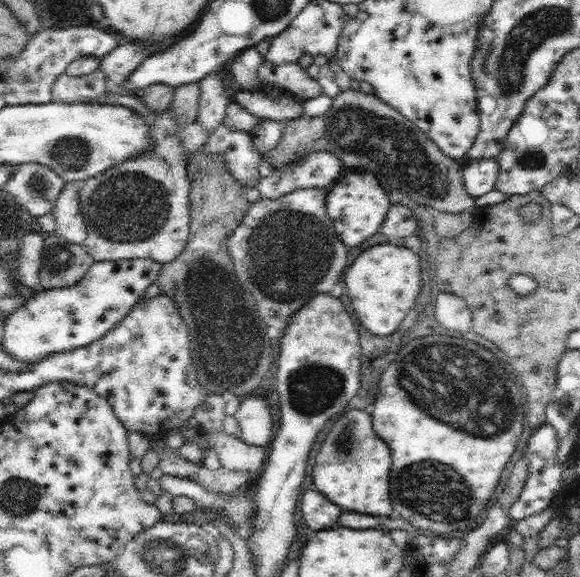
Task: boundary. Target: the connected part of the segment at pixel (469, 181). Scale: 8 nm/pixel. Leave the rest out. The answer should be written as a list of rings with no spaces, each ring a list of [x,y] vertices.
[[[471,159],[463,171],[465,189],[474,198],[493,190],[497,183],[499,165],[492,159]]]

